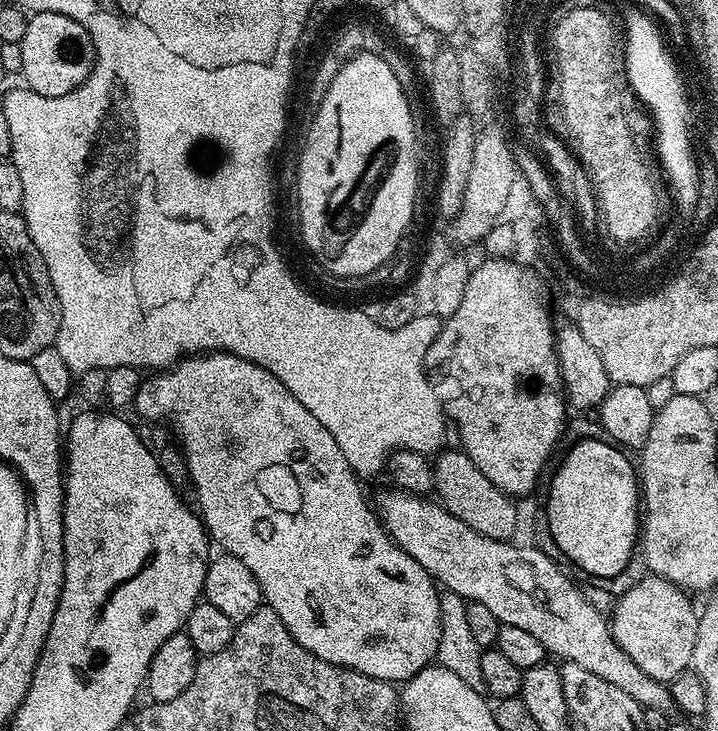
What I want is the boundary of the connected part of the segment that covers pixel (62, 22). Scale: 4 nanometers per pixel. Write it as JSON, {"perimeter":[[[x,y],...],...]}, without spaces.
{"perimeter":[[[37,12],[29,15],[26,34],[22,34],[20,46],[22,68],[19,75],[37,96],[58,98],[62,94],[70,94],[86,82],[92,63],[96,61],[96,48],[92,45],[90,34],[78,26],[74,18],[66,18],[66,14]]]}

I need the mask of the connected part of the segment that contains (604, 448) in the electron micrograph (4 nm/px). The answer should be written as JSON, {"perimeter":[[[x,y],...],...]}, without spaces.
{"perimeter":[[[601,438],[601,440],[580,440],[568,453],[564,456],[564,461],[556,468],[556,473],[553,474],[552,480],[548,484],[549,494],[548,501],[546,503],[546,511],[548,513],[548,525],[550,526],[550,534],[554,538],[554,542],[558,546],[560,556],[563,559],[573,560],[582,571],[588,576],[597,576],[597,581],[608,582],[611,578],[619,577],[620,572],[626,566],[626,562],[630,562],[630,558],[637,551],[638,548],[638,509],[642,504],[642,496],[638,491],[638,472],[632,464],[624,456],[625,453],[621,451],[615,443],[609,442],[607,439]]]}

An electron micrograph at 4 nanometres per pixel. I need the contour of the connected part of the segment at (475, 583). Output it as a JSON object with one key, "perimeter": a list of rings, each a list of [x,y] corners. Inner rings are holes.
{"perimeter":[[[389,487],[389,492],[380,492],[374,496],[374,508],[384,525],[385,532],[392,537],[395,544],[426,574],[430,574],[441,589],[458,594],[465,602],[476,601],[482,603],[494,614],[497,622],[506,626],[518,626],[527,630],[529,634],[542,642],[545,653],[561,656],[561,661],[582,666],[582,670],[590,670],[590,674],[598,674],[618,690],[626,690],[634,702],[638,702],[641,708],[650,710],[662,710],[672,714],[677,711],[677,706],[672,700],[672,689],[663,679],[655,676],[647,676],[638,670],[634,658],[630,658],[624,650],[614,642],[612,630],[605,613],[596,609],[587,598],[584,597],[581,585],[572,584],[572,580],[556,565],[557,561],[548,556],[541,548],[529,546],[523,548],[517,542],[495,540],[486,538],[486,534],[478,534],[478,530],[470,530],[462,518],[454,518],[443,504],[432,498],[413,496],[411,492],[405,492],[402,488]]]}

